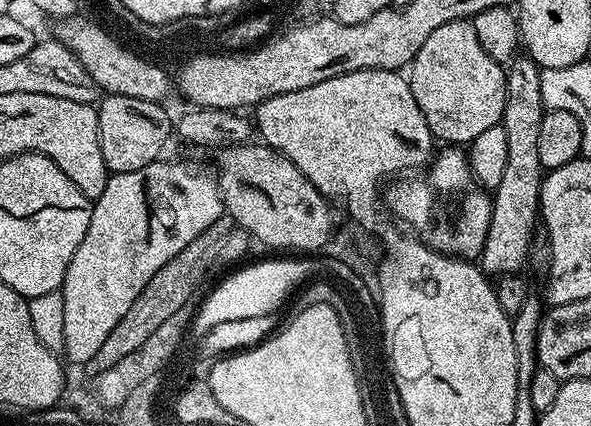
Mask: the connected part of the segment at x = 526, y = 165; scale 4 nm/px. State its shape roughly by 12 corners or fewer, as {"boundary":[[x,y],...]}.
{"boundary":[[542,69],[506,73],[507,165],[479,265],[516,274],[539,222]]}

